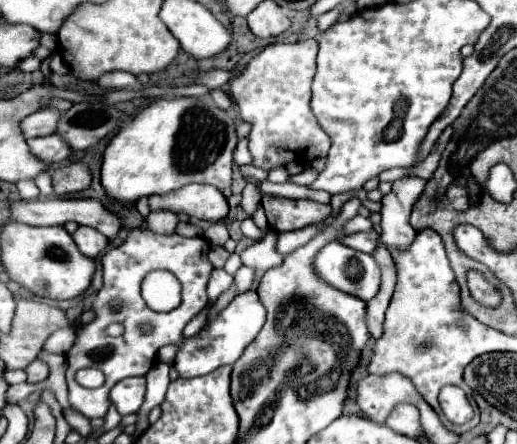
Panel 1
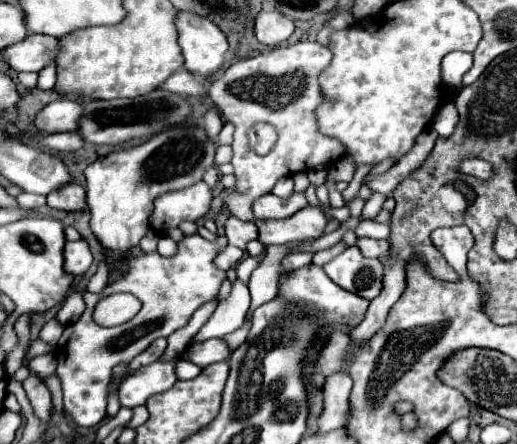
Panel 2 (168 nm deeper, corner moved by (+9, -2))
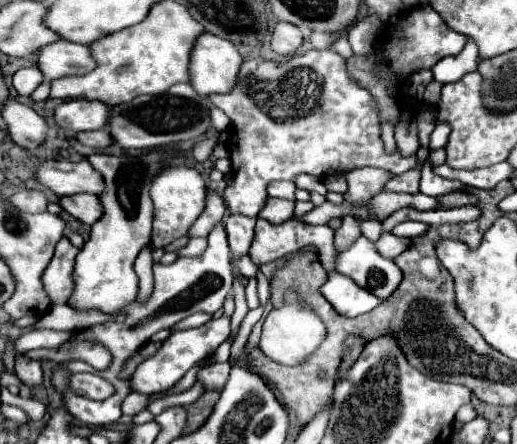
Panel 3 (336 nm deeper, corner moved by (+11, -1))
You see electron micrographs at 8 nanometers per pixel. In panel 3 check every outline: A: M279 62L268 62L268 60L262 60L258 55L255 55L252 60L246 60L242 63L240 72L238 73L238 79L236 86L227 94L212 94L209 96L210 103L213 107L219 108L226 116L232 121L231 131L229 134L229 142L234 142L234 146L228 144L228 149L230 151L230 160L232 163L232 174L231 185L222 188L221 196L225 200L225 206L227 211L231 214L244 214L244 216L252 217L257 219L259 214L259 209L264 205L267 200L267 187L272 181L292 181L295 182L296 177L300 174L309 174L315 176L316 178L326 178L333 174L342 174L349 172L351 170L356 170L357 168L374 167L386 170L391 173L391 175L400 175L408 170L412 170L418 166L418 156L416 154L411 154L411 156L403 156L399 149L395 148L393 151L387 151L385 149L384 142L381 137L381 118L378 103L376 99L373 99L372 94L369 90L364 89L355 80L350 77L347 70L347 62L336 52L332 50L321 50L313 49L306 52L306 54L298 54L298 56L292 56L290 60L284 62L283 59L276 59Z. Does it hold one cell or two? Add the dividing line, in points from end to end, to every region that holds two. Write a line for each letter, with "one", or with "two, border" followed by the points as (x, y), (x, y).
A: one

